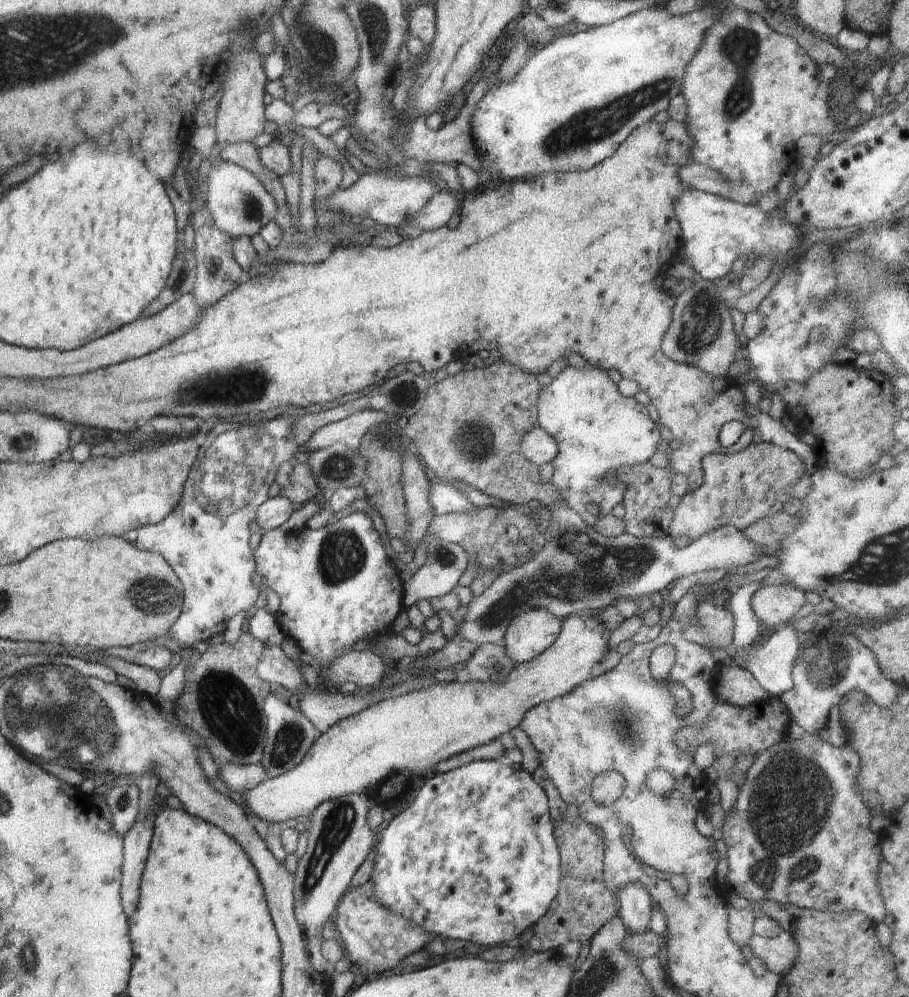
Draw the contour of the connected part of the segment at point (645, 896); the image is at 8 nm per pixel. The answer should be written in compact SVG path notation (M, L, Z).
M628 883L619 890L619 917L635 935L650 930L653 904L650 895L636 883Z

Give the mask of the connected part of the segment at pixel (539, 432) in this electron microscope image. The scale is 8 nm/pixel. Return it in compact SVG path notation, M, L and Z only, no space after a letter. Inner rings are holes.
M540 426L526 433L521 440L522 454L536 466L542 466L558 454L556 441Z

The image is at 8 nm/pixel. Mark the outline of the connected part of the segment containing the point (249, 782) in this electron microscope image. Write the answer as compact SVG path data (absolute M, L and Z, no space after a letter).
M258 763L249 765L227 764L218 767L219 775L225 784L236 792L244 792L254 788L267 778L262 765Z

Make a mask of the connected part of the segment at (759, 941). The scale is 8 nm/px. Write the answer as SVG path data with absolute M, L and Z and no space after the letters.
M782 932L774 938L752 935L749 945L753 956L758 957L768 971L785 975L794 965L799 955L799 946L789 932Z

